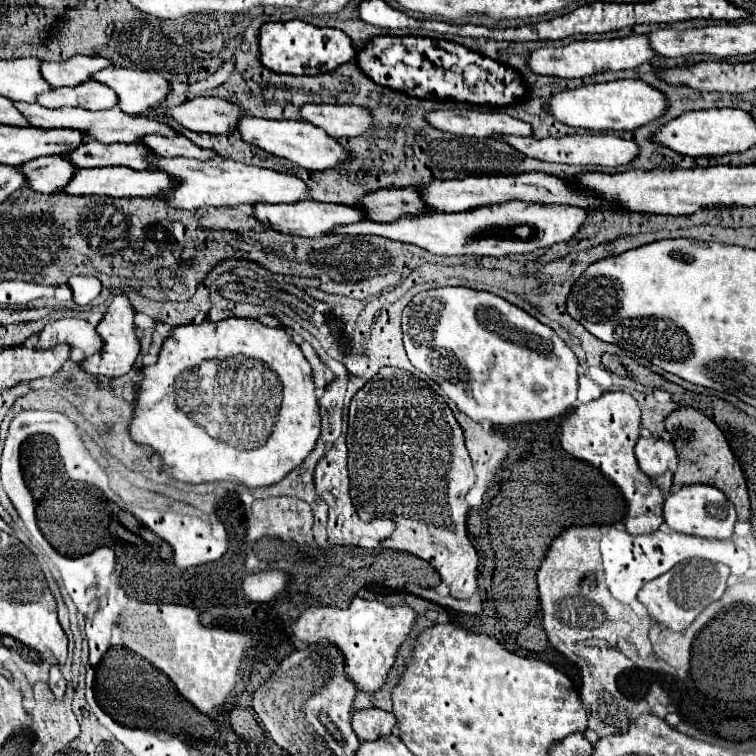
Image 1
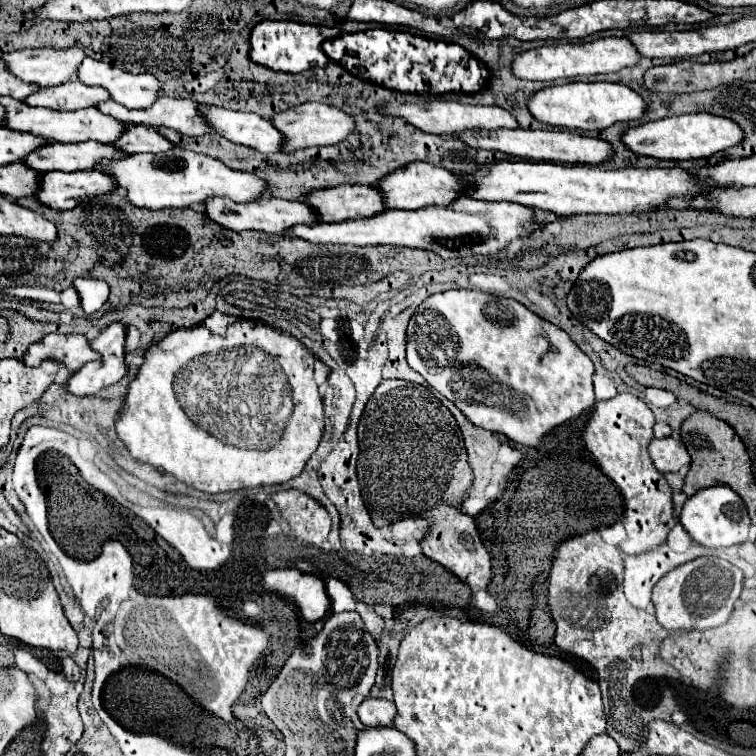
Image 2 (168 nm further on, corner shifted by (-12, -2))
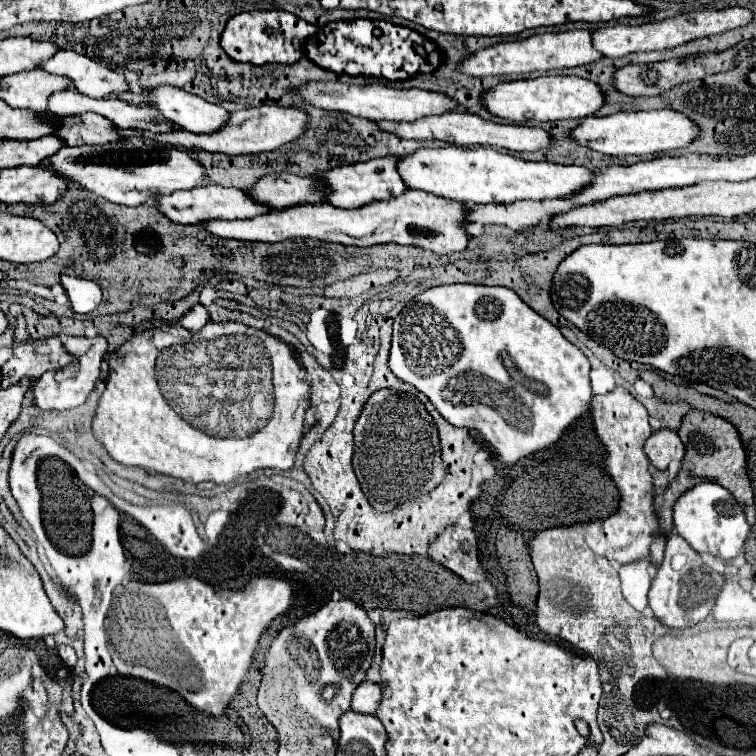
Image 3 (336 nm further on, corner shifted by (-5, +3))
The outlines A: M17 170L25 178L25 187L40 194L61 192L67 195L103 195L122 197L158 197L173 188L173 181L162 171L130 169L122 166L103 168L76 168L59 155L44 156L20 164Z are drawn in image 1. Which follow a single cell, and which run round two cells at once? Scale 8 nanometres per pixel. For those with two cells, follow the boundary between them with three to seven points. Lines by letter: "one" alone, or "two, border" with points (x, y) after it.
A: two, border (77, 168), (60, 189), (61, 191)

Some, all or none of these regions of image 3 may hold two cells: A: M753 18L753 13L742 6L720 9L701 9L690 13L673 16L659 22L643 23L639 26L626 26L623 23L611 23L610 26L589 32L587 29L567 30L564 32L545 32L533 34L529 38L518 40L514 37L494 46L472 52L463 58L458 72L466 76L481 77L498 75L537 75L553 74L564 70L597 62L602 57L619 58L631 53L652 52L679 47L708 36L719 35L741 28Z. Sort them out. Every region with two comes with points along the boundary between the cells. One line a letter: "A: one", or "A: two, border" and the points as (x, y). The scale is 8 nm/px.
A: two, border (590, 32), (592, 45), (602, 56)

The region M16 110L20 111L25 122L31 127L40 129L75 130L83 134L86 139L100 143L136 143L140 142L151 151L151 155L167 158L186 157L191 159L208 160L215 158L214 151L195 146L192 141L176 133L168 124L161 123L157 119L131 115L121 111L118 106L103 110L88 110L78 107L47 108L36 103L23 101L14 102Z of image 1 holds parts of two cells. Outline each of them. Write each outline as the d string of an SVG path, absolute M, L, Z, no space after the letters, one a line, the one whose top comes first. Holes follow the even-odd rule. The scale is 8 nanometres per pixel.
M23 101L14 102L16 110L20 111L25 119L25 122L31 127L38 127L40 129L56 129L56 130L75 130L83 134L86 139L95 140L100 143L136 143L139 142L144 135L164 135L176 136L172 127L168 124L161 123L157 119L150 119L148 117L131 115L121 111L118 106L103 109L103 110L88 110L78 107L63 107L63 108L47 108L36 103L27 103Z
M158 134L144 135L139 142L151 151L151 155L167 158L186 157L191 159L208 160L215 158L214 151L195 146L192 141L182 135L164 136Z

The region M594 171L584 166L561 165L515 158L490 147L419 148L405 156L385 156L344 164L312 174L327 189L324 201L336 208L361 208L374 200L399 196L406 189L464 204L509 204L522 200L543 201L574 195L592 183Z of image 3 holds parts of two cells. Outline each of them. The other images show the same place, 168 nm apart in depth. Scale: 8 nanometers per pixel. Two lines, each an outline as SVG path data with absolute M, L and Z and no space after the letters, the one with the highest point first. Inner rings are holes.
M490 147L419 148L413 154L397 157L397 172L406 189L423 191L432 196L456 200L464 204L509 204L522 200L543 201L549 198L563 198L574 195L592 183L594 171L584 166L561 165L545 161L528 161L515 158L503 150Z
M392 155L339 165L330 168L329 171L312 174L312 179L327 189L324 201L336 208L361 208L374 200L387 200L389 197L399 196L406 190L397 172L397 157Z

